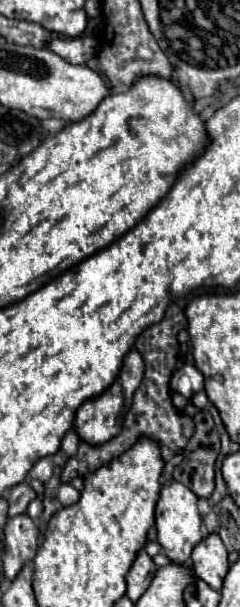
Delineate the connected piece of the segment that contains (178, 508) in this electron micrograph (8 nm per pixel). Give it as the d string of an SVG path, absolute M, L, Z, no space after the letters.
M169 481L161 487L157 509L155 509L155 527L157 527L157 541L163 547L165 555L177 563L185 565L191 557L193 545L203 539L201 533L201 515L197 511L197 495L179 481Z

